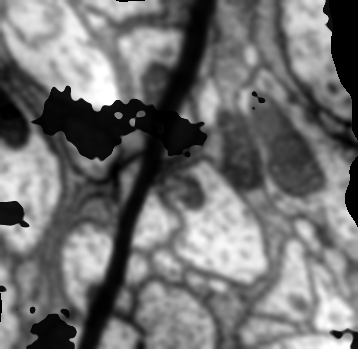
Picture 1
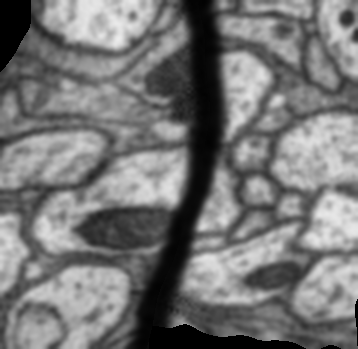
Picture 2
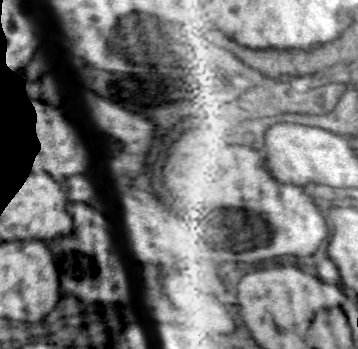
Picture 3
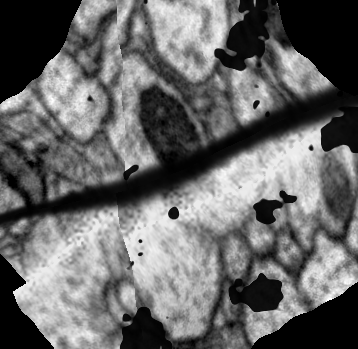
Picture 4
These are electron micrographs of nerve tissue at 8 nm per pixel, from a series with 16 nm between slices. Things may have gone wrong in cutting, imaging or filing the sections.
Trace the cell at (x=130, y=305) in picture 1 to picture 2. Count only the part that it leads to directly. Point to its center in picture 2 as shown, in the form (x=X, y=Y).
(x=291, y=206)

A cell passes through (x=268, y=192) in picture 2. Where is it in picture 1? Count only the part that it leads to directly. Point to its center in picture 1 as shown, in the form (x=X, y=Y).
(x=134, y=272)

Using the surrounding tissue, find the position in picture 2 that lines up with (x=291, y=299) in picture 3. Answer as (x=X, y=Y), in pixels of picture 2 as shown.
(x=77, y=292)

